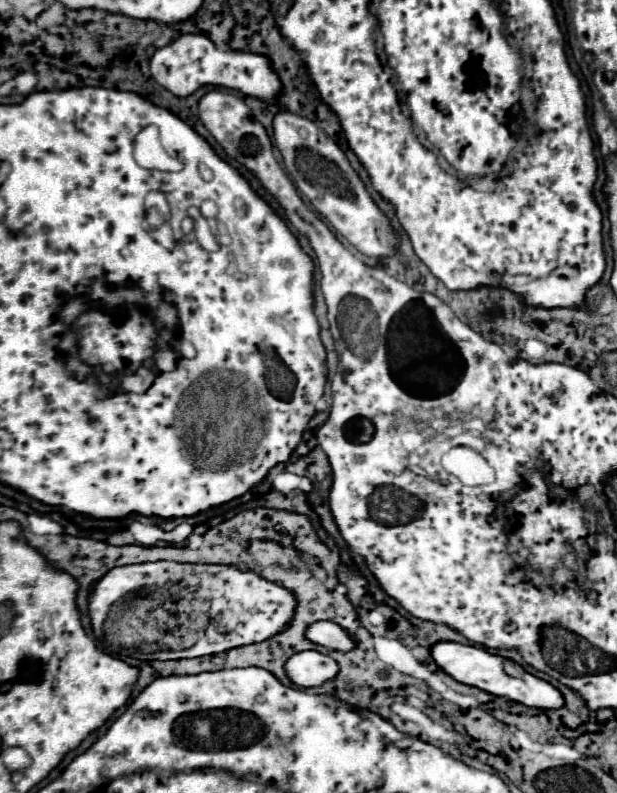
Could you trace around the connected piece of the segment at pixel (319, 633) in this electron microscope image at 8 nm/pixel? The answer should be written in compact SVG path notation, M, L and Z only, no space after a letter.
M315 622L307 630L307 638L319 646L329 648L329 650L351 652L357 648L357 640L337 622Z

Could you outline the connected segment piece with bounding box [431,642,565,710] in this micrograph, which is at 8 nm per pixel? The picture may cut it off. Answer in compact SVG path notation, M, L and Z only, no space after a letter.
M439 642L433 646L431 654L433 654L433 660L437 662L437 666L443 668L451 678L455 678L457 682L469 684L469 686L477 686L489 694L505 696L505 698L521 702L525 706L543 708L543 710L547 710L547 708L557 710L565 704L563 694L553 684L529 674L517 662L503 658L503 656L497 656L497 654L491 654L481 646L469 646L469 644L457 644L457 642Z

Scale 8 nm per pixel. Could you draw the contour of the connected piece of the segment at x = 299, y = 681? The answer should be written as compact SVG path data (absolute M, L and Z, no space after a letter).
M307 650L293 654L293 658L289 658L289 662L285 664L285 670L297 686L311 688L335 680L339 666L331 656L317 650Z

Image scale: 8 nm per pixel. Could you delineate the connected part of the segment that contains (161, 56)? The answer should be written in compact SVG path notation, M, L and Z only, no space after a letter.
M185 34L173 40L169 46L153 54L149 62L153 79L175 96L189 96L201 86L223 86L241 90L245 96L253 96L265 102L277 102L283 84L279 74L273 70L271 60L263 54L251 54L241 50L219 50L209 38Z

